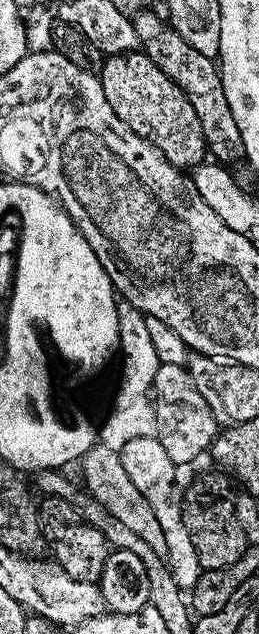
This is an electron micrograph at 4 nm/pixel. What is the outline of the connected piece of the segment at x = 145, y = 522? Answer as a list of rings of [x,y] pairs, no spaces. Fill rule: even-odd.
[[[97,442],[84,454],[82,457],[83,463],[85,483],[83,483],[83,486],[88,494],[93,499],[97,499],[111,515],[118,517],[118,521],[122,521],[122,525],[126,525],[126,529],[138,533],[138,537],[142,537],[142,541],[149,543],[155,552],[161,555],[165,554],[165,534],[162,533],[158,517],[154,515],[154,509],[150,507],[150,501],[138,491],[138,485],[134,485],[134,481],[130,481],[126,469],[122,469],[120,452],[114,449],[106,449],[104,443]]]

